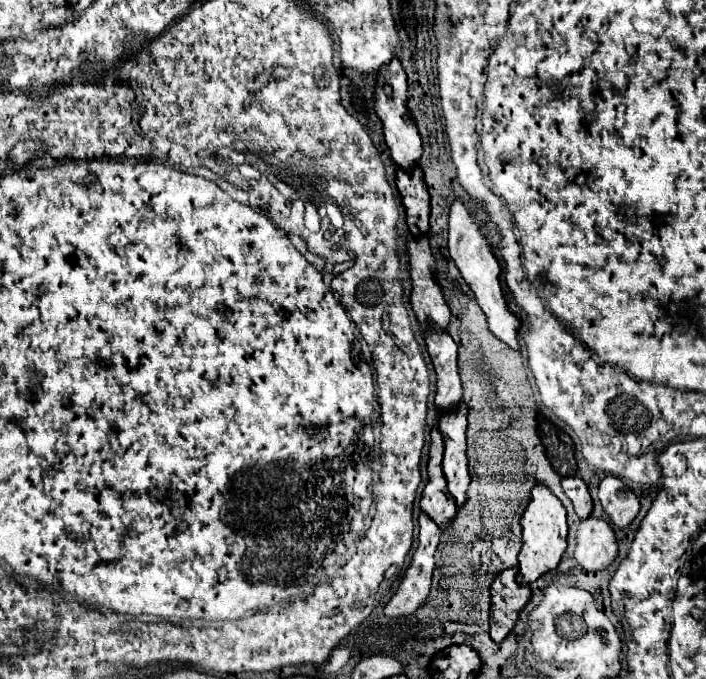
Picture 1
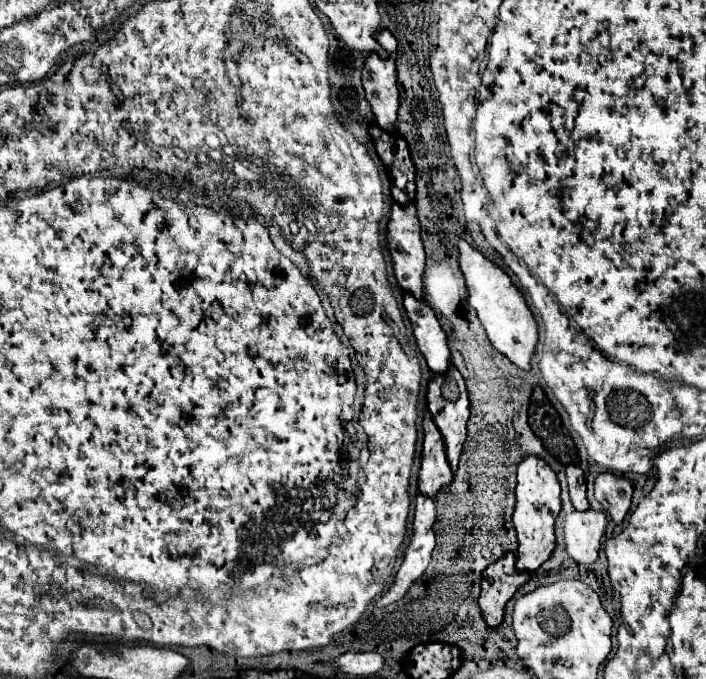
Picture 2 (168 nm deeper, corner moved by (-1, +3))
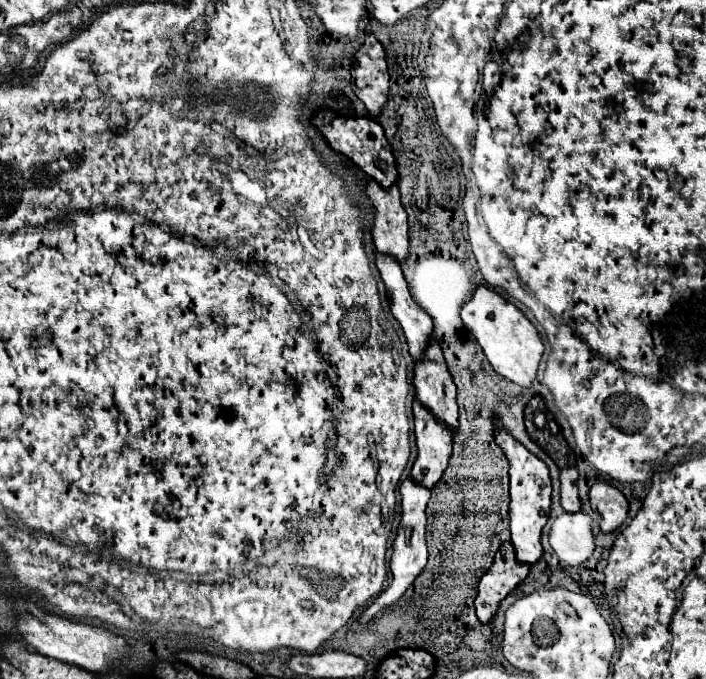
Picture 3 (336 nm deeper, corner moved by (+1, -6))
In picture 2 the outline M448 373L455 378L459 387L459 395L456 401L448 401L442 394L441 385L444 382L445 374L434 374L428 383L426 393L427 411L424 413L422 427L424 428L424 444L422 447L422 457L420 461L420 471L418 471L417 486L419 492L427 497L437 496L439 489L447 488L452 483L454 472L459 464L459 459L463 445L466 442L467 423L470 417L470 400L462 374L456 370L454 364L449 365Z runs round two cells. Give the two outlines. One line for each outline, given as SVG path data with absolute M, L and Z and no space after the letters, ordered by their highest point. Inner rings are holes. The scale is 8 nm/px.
M454 364L449 365L448 373L455 378L459 387L456 401L448 401L442 394L441 385L445 374L434 374L428 383L426 393L427 409L432 420L438 426L446 444L448 462L452 472L456 472L463 445L466 442L467 423L470 417L470 400L462 374L456 370Z
M429 410L425 411L423 417L424 447L422 447L417 486L419 492L435 498L439 489L446 489L448 484L452 483L454 472L447 459L444 438L432 420Z

